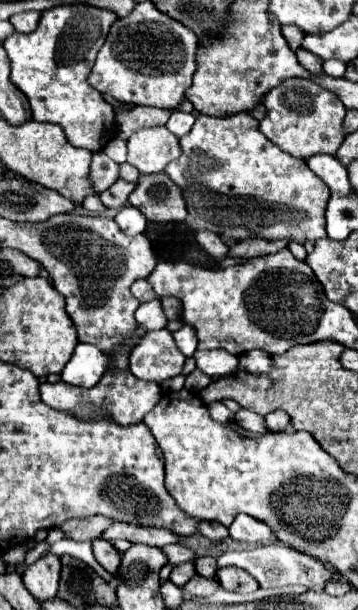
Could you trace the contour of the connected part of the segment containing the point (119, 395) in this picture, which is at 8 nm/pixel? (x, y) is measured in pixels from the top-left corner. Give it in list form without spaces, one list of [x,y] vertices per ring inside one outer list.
[[[108,370],[100,382],[92,388],[78,388],[66,382],[44,382],[40,384],[40,396],[42,402],[54,410],[60,412],[72,412],[76,418],[80,420],[94,420],[100,414],[106,414],[110,420],[114,420],[120,426],[128,426],[128,424],[138,424],[142,422],[144,414],[148,414],[160,400],[162,396],[162,388],[156,382],[146,382],[136,378],[130,370]]]

